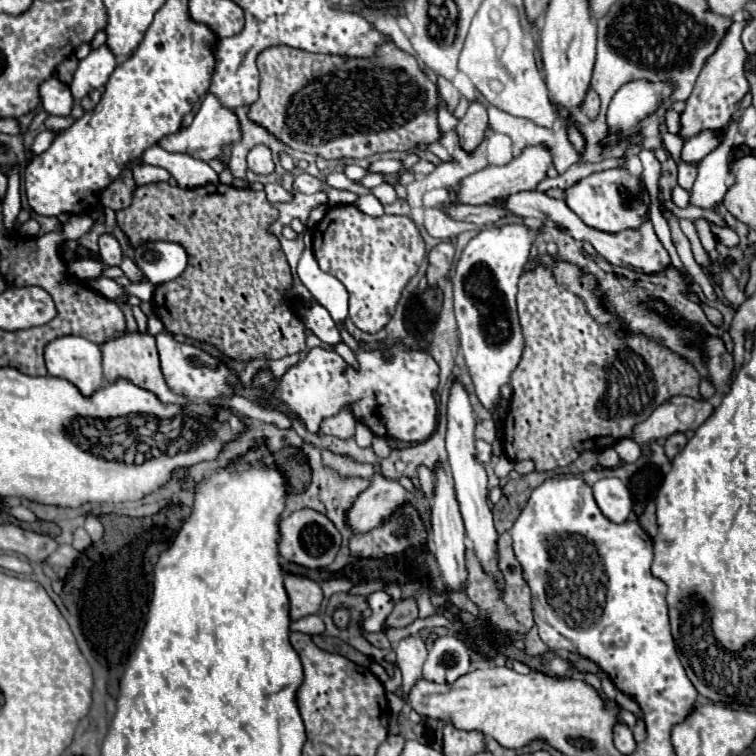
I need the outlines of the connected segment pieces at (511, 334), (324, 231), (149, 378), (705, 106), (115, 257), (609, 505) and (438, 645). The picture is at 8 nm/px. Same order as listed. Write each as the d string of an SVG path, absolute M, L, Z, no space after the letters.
M505 225L483 229L463 249L455 275L455 319L459 325L461 353L473 379L475 393L485 407L499 401L499 387L509 381L509 373L517 367L523 351L523 333L517 317L515 295L517 281L529 259L533 233L523 225Z
M337 205L329 207L325 217L313 229L313 253L321 267L321 271L337 277L349 291L349 317L361 329L375 333L391 319L395 305L401 297L407 281L417 273L421 261L425 259L425 243L415 227L415 223L407 217L383 215L381 219L369 217L355 209L355 205Z
M123 331L121 335L117 335L113 339L107 339L99 349L103 353L103 375L105 375L107 383L111 383L119 377L125 377L125 379L137 383L139 387L145 387L145 389L153 391L163 403L179 403L179 405L189 403L185 397L179 397L179 395L169 391L169 387L163 379L161 367L159 367L157 343L155 343L153 335L141 333L141 331Z
M735 21L731 25L731 29L727 31L723 43L719 45L719 49L715 51L715 55L711 55L695 83L695 89L691 93L691 97L685 101L685 109L679 115L679 137L683 139L691 139L695 135L699 135L701 131L713 131L713 129L721 129L723 125L727 125L731 121L731 113L733 113L733 105L737 101L741 101L749 89L747 77L745 77L745 59L747 59L747 51L741 43L741 31L743 31L745 23L743 21Z
M109 231L101 233L101 237L99 237L99 255L101 255L101 261L107 263L107 265L111 265L111 267L121 263L123 251L121 251L121 245L115 239L113 233L109 233Z
M601 479L593 485L593 497L601 513L613 523L625 523L631 513L631 495L621 479Z
M453 635L439 637L423 665L423 677L435 683L451 683L471 671L469 649Z

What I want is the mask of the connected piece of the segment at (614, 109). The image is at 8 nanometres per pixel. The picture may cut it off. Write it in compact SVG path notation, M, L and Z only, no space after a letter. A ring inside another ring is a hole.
M633 81L623 85L607 109L607 123L611 131L621 129L625 135L631 135L639 121L657 109L663 97L671 95L669 83L649 83L649 81Z

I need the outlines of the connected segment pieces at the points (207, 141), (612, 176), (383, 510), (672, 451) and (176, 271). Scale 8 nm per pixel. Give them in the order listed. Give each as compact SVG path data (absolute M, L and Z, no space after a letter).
M207 93L193 123L185 129L179 129L177 133L171 133L169 137L163 137L159 141L159 145L169 153L187 153L195 159L209 163L213 159L219 159L221 153L225 149L229 149L233 143L241 141L241 137L243 137L243 133L241 133L241 125L239 125L235 111L225 109L225 105L221 105L221 101L217 101L217 97L213 97L213 93Z
M623 167L593 173L577 181L575 185L567 187L563 193L565 193L565 203L569 209L573 209L573 213L577 213L587 225L609 233L623 231L629 227L639 227L651 203L647 189L639 185L639 181L631 177Z
M375 469L371 485L361 491L353 505L345 511L345 523L353 531L369 531L381 525L405 501L407 491L397 481L385 479L379 469Z
M675 433L675 435L667 437L667 441L665 441L665 453L667 453L667 457L673 459L685 447L685 443L687 443L687 437L683 433Z
M157 241L135 249L137 267L153 285L177 279L187 267L187 251L179 243Z

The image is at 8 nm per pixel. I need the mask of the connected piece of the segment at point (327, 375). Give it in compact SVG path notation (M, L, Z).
M350 334L342 335L342 339L355 353L359 369L351 367L333 349L327 351L313 347L301 363L287 367L279 381L269 367L259 369L253 375L251 385L263 391L257 405L295 415L311 433L319 431L323 419L347 409L377 437L393 437L403 443L425 441L437 425L437 403L433 391L439 385L439 365L435 359L425 351L407 349L403 343L363 349L363 345Z

